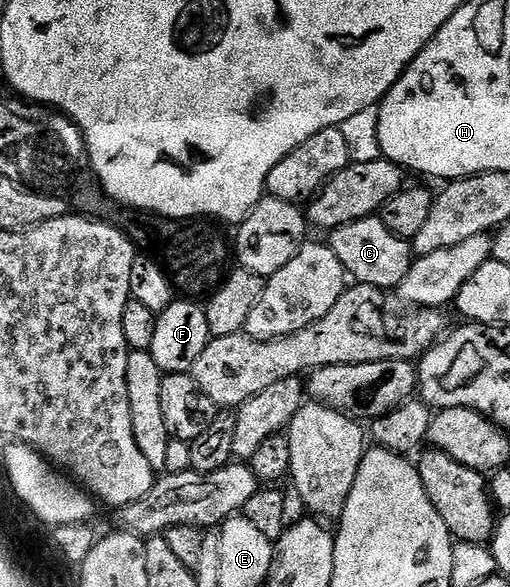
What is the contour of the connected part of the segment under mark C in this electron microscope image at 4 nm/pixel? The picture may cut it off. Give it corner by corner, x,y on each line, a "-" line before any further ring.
380,217
359,219
345,227
337,227
331,232
330,246
334,257
342,261
345,272
351,278
353,275
357,284
373,288
377,292
398,288
410,273
414,262
413,244
390,233

